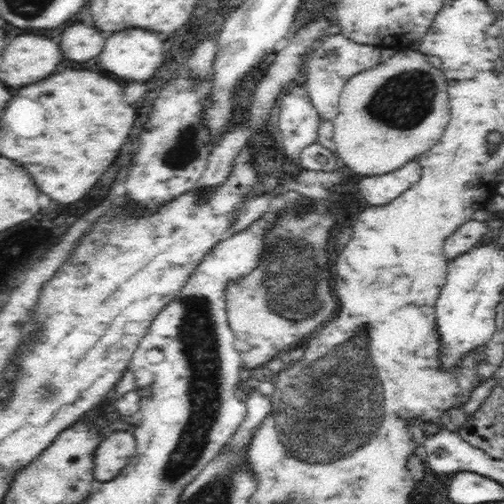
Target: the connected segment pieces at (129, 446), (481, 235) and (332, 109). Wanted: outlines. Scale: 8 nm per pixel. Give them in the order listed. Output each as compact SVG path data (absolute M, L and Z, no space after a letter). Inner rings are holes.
M118 431L102 438L93 456L94 476L100 483L111 481L132 460L137 450L130 431Z
M468 220L454 234L450 234L446 238L443 246L446 258L452 260L452 258L456 258L456 256L468 252L470 248L486 241L488 230L490 230L490 226L486 222Z
M341 32L337 35L328 33L320 39L314 50L308 54L303 67L307 75L304 87L321 119L332 120L338 115L339 98L348 79L377 64L380 64L380 48L377 46L358 44Z

